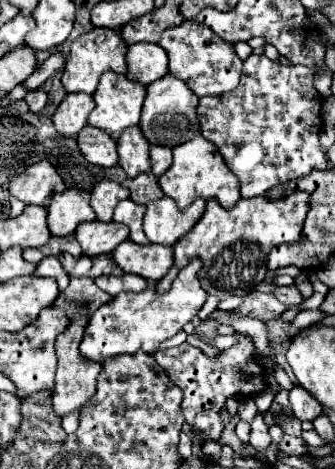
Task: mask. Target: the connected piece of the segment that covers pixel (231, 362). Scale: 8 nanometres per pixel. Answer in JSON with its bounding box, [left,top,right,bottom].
[155,333,267,441]

